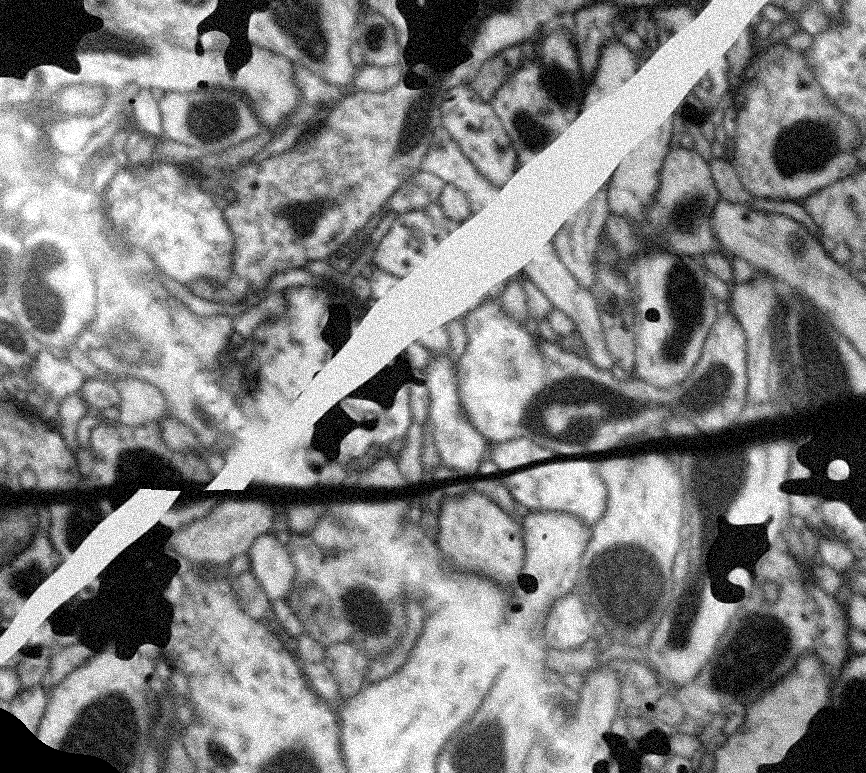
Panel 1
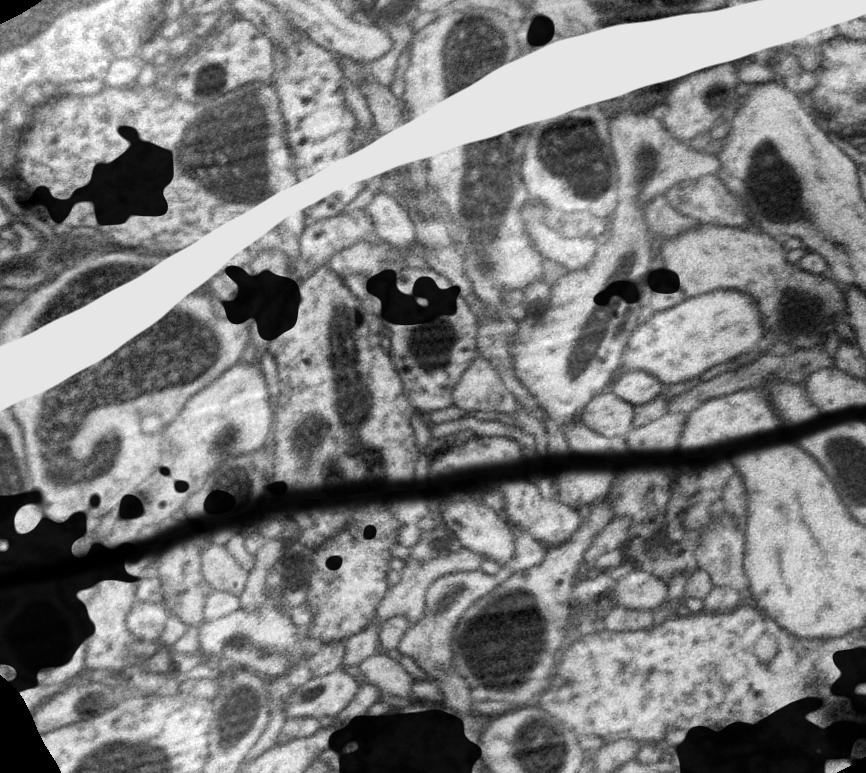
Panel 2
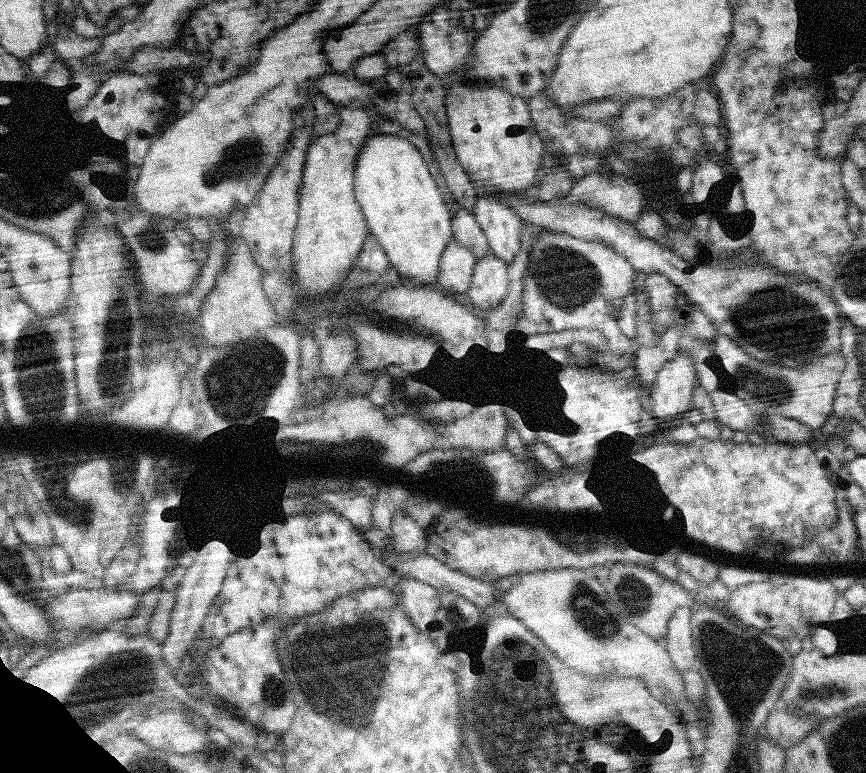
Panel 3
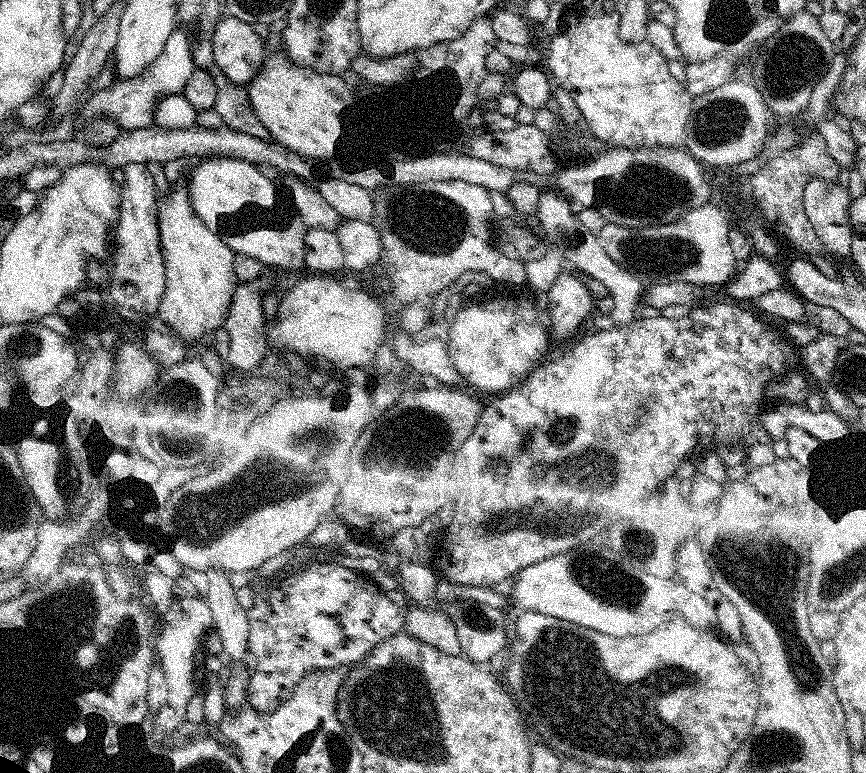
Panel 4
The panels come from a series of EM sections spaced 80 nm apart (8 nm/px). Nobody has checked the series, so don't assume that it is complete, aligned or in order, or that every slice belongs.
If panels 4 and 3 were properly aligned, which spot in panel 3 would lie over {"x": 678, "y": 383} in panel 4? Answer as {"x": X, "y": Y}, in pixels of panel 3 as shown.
{"x": 740, "y": 511}

